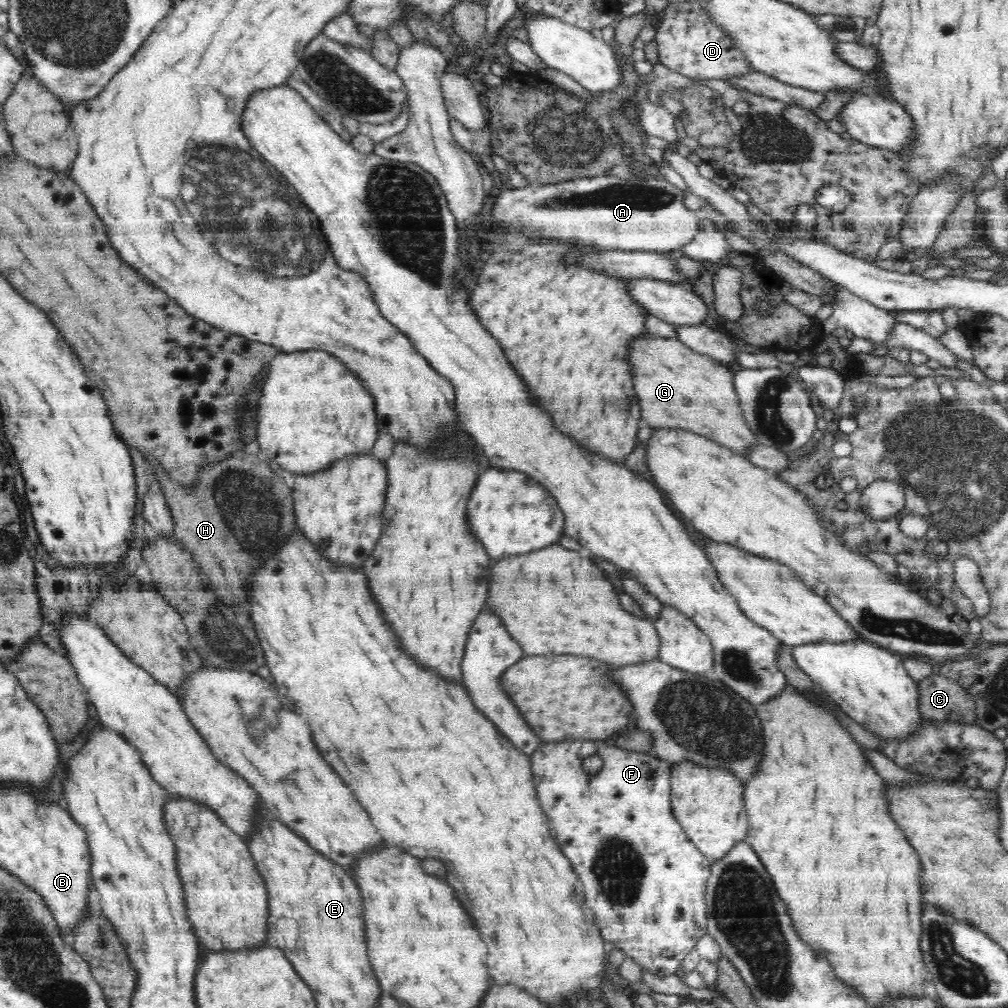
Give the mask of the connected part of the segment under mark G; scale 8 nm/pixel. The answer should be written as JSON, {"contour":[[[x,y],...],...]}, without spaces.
{"contour":[[[654,337],[654,342],[642,342],[634,354],[634,366],[638,366],[638,401],[641,418],[652,429],[679,429],[697,434],[707,440],[725,446],[731,452],[745,456],[746,452],[758,443],[753,430],[750,430],[734,389],[734,370],[718,364],[713,358],[692,350],[677,339]]]}

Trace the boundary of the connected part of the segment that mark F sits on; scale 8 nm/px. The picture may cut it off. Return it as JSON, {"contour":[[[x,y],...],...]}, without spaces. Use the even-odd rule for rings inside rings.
{"contour":[[[564,740],[564,742],[542,742],[540,748],[532,754],[531,772],[536,786],[537,800],[540,807],[546,814],[550,823],[552,838],[558,843],[561,851],[570,859],[573,871],[583,883],[583,893],[587,906],[594,911],[595,923],[601,930],[602,938],[608,946],[621,949],[625,954],[629,954],[640,966],[646,967],[656,976],[670,976],[675,974],[686,958],[686,955],[696,946],[701,936],[707,932],[707,906],[705,903],[705,893],[707,882],[711,876],[711,863],[714,859],[709,859],[702,854],[701,850],[688,838],[682,825],[678,823],[671,808],[671,766],[666,762],[652,755],[626,751],[621,748],[612,748],[605,742],[594,742],[594,740]],[[589,756],[599,756],[604,762],[604,766],[597,774],[586,774],[582,768],[585,758]]]}

